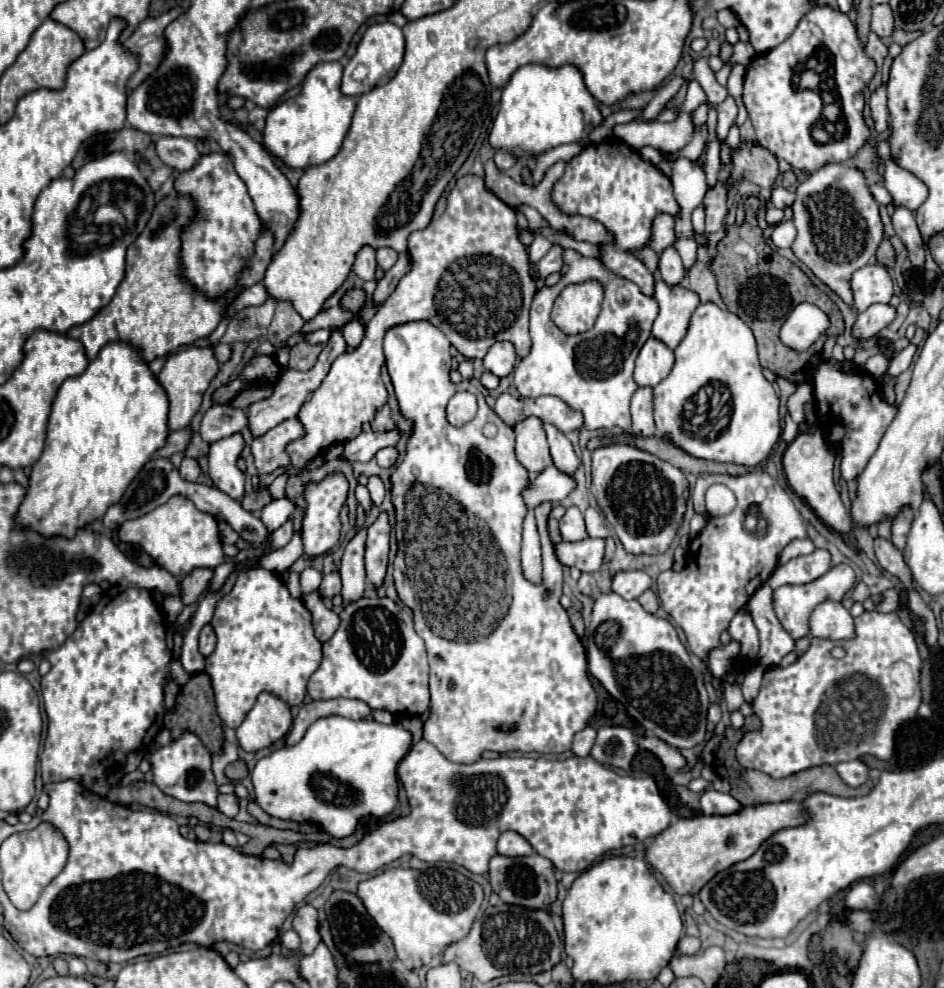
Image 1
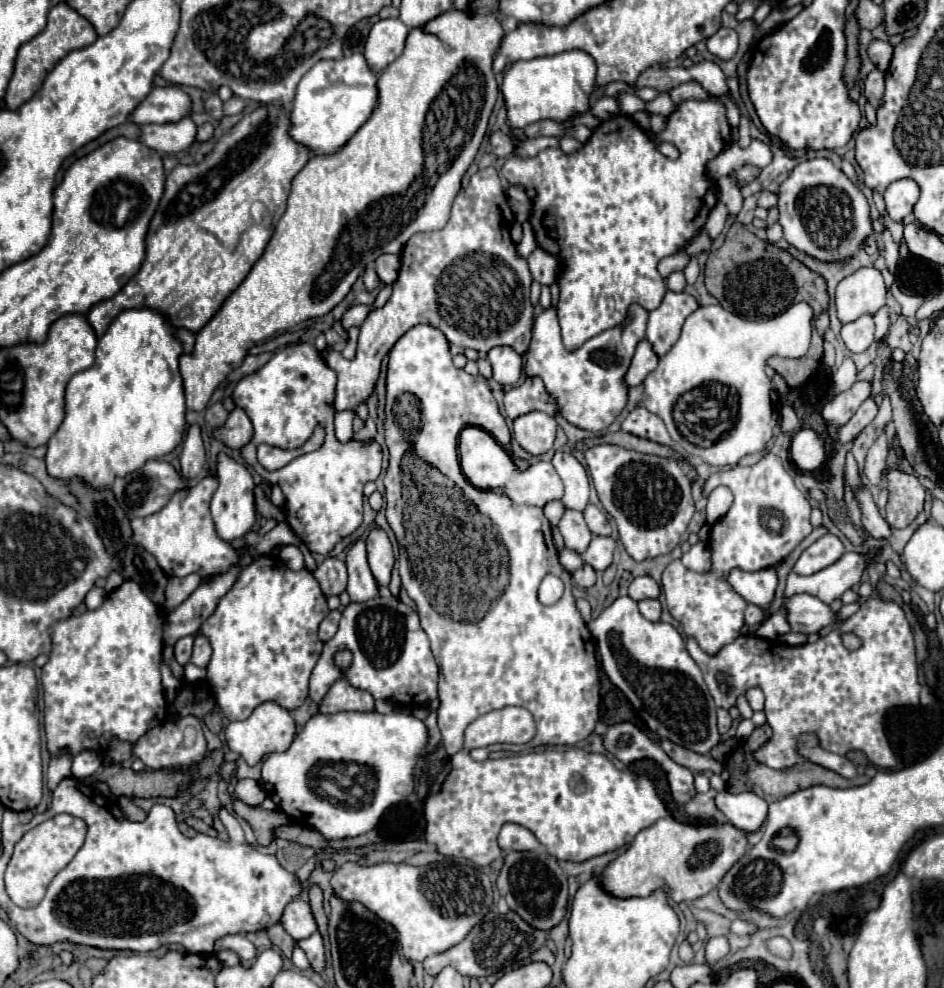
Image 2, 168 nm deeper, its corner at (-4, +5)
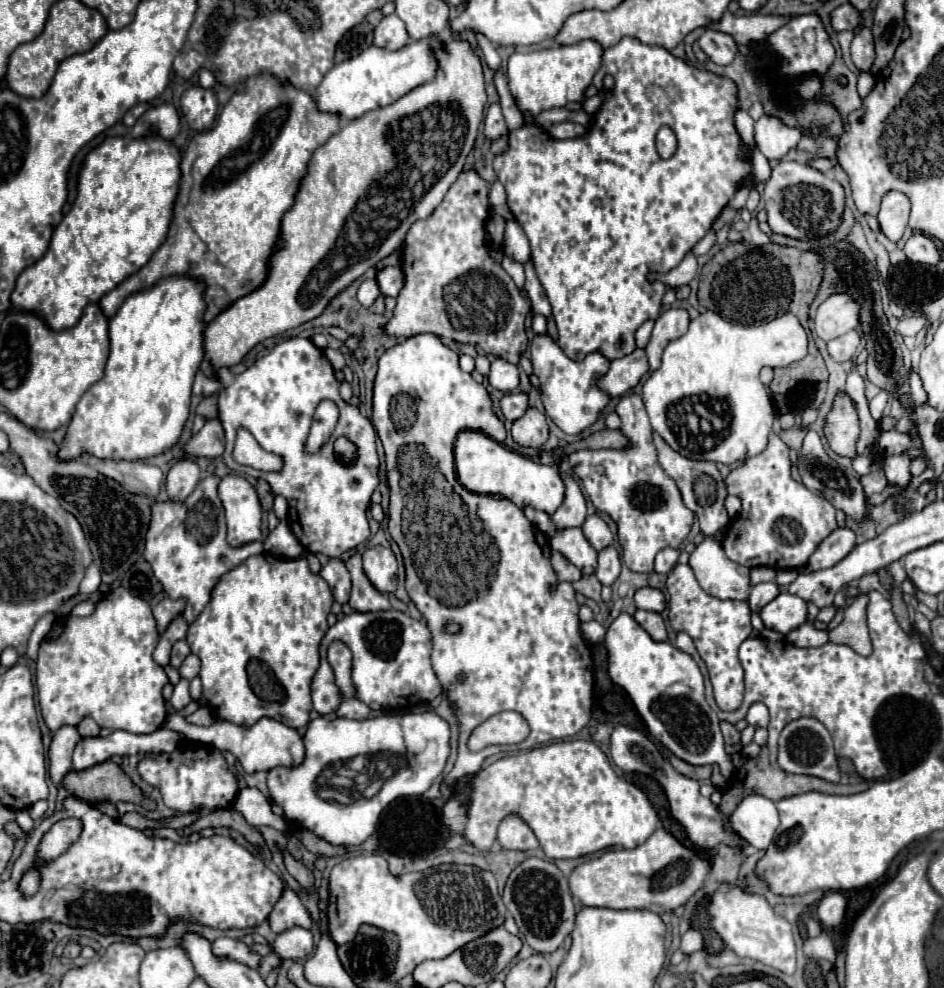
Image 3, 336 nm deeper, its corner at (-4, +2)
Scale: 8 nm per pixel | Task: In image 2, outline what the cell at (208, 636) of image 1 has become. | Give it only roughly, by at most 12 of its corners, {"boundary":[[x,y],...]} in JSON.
{"boundary":[[202,634],[194,640],[192,664],[206,668],[212,656],[210,640]]}

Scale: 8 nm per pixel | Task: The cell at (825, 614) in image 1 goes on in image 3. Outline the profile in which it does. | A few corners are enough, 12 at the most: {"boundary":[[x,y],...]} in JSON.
{"boundary":[[782,591],[760,609],[766,629],[788,633],[806,623],[806,601]]}

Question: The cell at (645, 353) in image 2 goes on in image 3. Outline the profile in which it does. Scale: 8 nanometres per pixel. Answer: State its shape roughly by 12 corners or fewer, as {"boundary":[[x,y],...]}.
{"boundary":[[642,349],[610,361],[598,389],[622,397],[648,371]]}

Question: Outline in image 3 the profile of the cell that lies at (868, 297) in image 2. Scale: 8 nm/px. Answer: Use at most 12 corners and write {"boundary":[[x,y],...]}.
{"boundary":[[830,295],[816,311],[822,341],[858,327],[858,303]]}

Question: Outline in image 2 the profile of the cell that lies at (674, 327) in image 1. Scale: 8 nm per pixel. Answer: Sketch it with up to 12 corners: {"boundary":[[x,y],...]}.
{"boundary":[[666,290],[650,312],[646,338],[658,356],[676,344],[686,316],[698,302]]}

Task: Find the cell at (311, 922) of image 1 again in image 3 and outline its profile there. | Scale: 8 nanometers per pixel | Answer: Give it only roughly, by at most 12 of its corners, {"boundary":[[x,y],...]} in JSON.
{"boundary":[[286,889],[268,925],[274,933],[310,929],[312,919],[292,889]]}

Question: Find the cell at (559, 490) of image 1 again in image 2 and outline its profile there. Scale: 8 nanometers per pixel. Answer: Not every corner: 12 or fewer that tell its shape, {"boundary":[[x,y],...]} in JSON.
{"boundary":[[482,428],[460,434],[462,472],[476,488],[504,488],[516,504],[564,496],[552,464],[518,472]]}

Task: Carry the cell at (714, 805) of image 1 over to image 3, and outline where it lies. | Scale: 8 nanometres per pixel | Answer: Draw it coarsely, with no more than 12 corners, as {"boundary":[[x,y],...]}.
{"boundary":[[748,795],[732,829],[766,851],[780,825],[774,801]]}

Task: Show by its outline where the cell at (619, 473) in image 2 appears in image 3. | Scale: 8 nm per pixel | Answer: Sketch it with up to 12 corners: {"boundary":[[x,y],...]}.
{"boundary":[[640,395],[616,405],[626,449],[568,455],[618,525],[628,569],[650,573],[694,513],[658,467]]}

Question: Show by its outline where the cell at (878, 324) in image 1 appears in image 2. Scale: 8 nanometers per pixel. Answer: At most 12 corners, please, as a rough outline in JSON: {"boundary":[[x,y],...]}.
{"boundary":[[874,318],[844,324],[840,338],[850,352],[874,342]]}

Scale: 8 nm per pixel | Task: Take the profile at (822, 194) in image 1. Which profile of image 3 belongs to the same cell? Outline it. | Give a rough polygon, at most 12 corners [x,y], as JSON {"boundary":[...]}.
{"boundary":[[780,161],[762,201],[774,233],[812,239],[838,227],[844,189]]}

